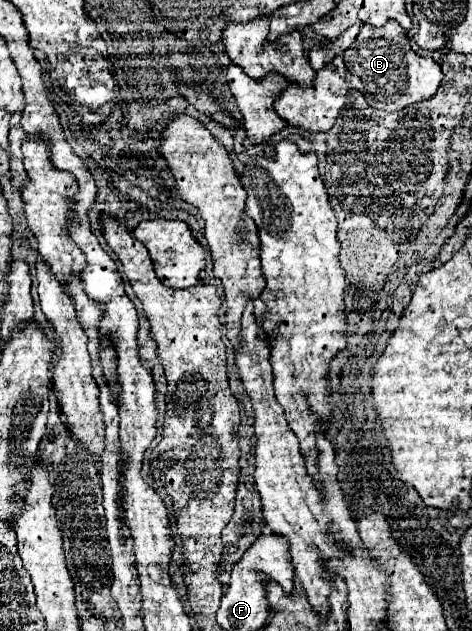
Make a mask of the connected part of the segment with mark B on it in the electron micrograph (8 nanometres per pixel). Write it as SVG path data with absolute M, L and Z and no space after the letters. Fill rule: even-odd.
M389 20L383 26L363 24L361 32L355 38L355 44L343 52L347 66L347 80L351 88L357 88L365 94L369 106L395 112L417 100L433 96L443 78L441 66L429 56L417 56L405 36L405 30Z

